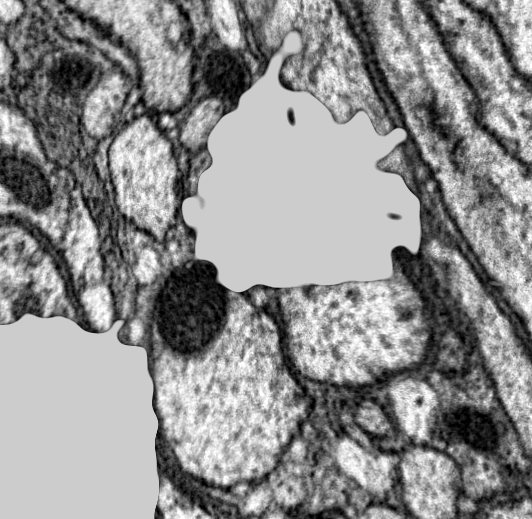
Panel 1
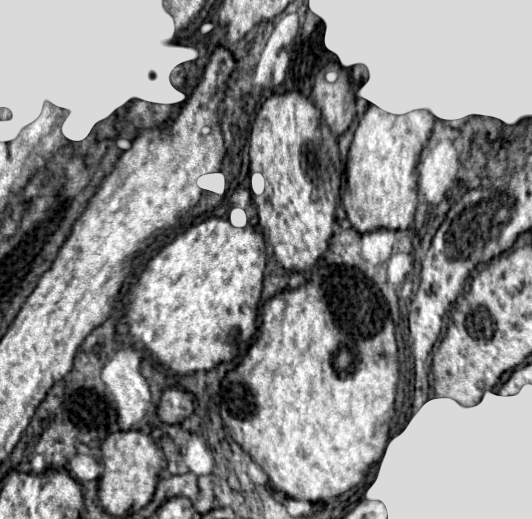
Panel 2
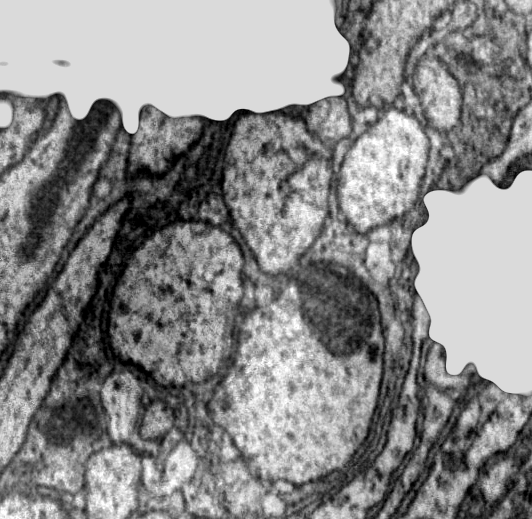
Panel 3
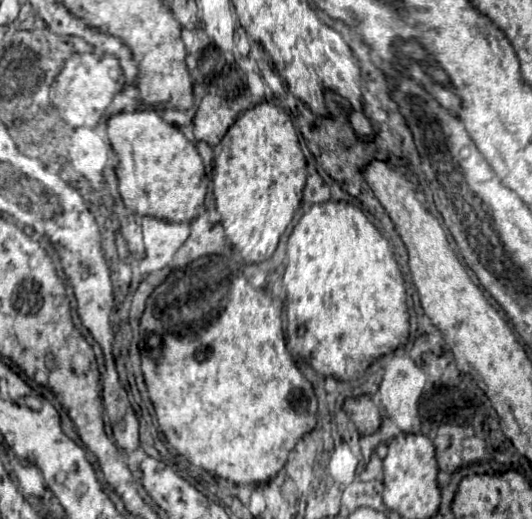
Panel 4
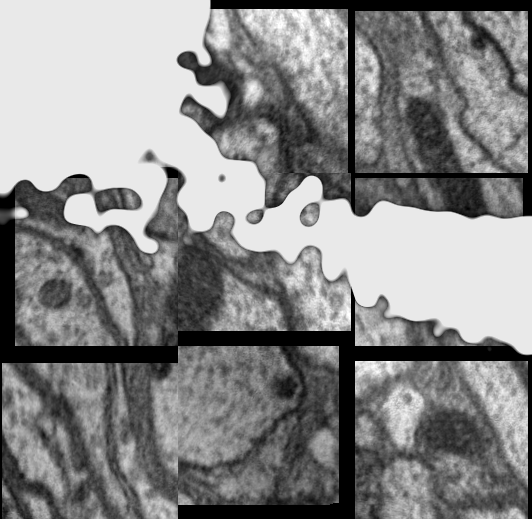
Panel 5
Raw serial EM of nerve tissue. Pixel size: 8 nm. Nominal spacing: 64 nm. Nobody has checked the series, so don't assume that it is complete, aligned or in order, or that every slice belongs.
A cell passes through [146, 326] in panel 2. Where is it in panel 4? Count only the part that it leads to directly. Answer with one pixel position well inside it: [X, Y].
[343, 299]

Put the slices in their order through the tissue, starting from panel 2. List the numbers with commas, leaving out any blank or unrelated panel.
2, 4, 5, 3, 1

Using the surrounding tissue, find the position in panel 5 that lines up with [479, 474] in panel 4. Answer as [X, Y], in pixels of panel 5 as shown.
[476, 503]

